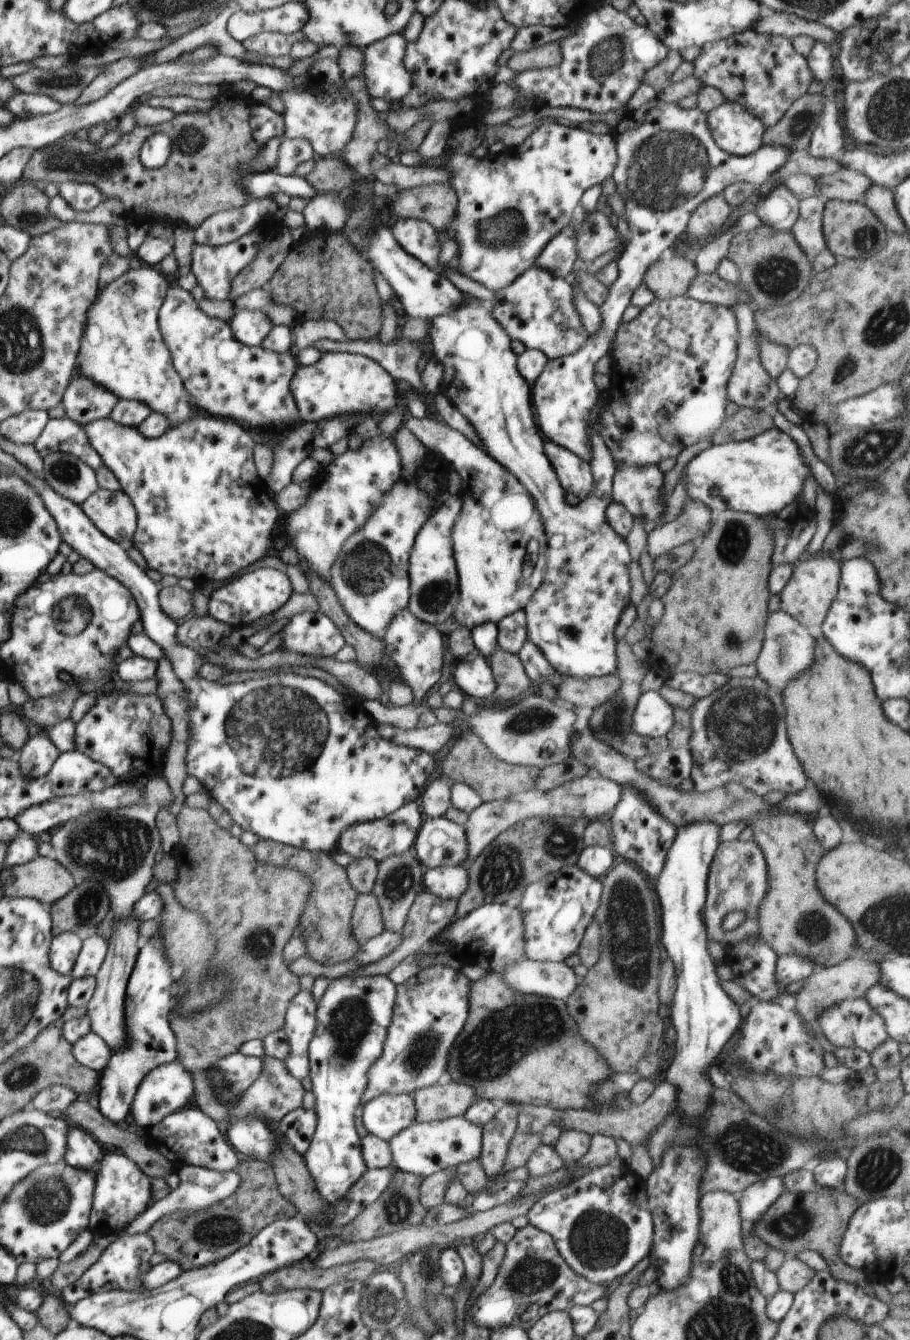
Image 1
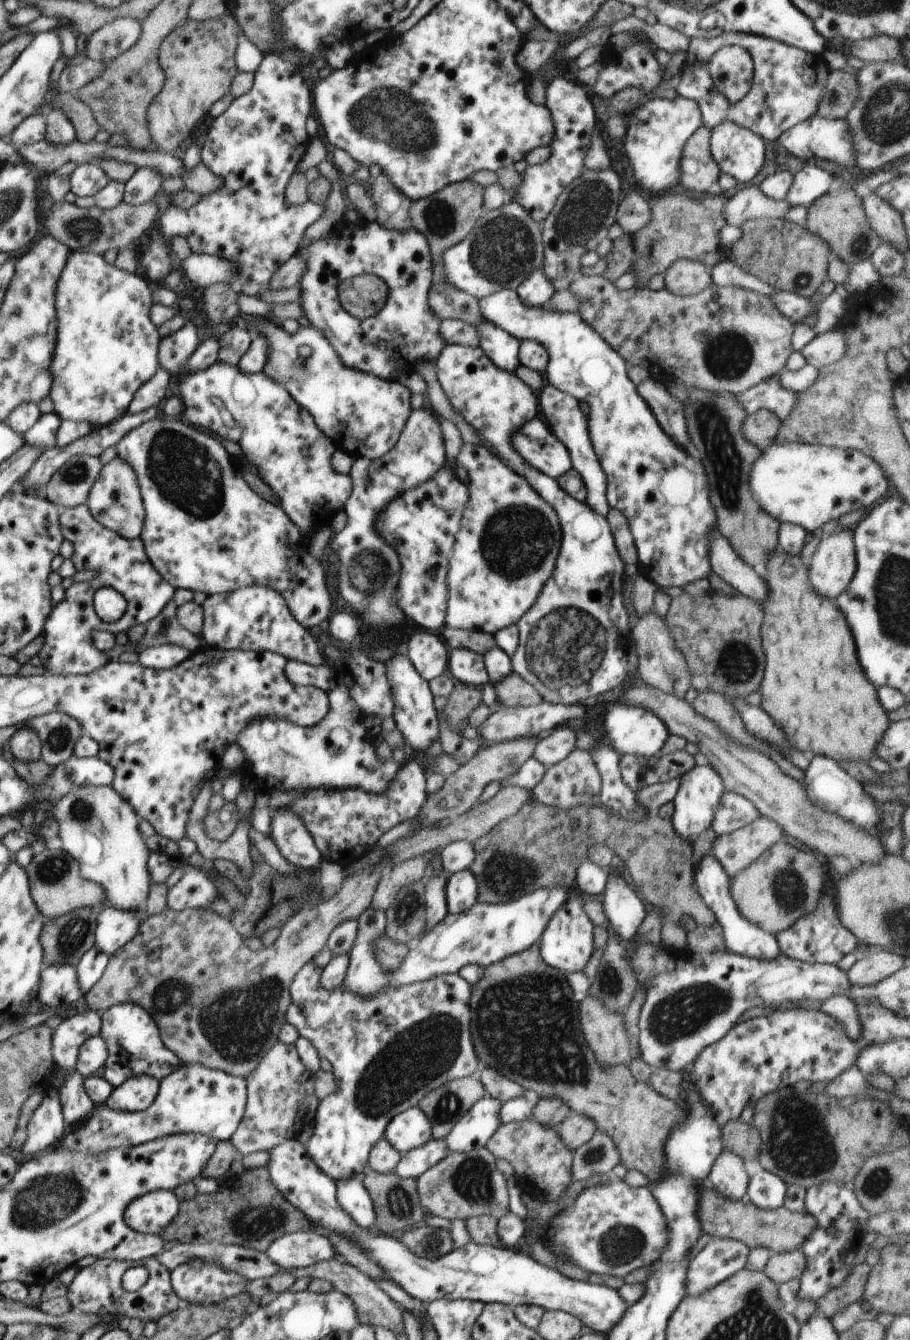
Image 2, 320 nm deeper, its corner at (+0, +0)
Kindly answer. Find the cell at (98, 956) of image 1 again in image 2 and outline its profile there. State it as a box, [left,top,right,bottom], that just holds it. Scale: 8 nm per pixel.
[95,905,145,956]

